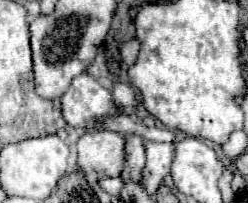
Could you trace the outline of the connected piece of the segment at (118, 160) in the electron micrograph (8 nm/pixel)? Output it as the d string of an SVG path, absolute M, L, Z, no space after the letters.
M88 131L76 141L76 165L88 175L118 177L124 163L124 135L116 131Z

